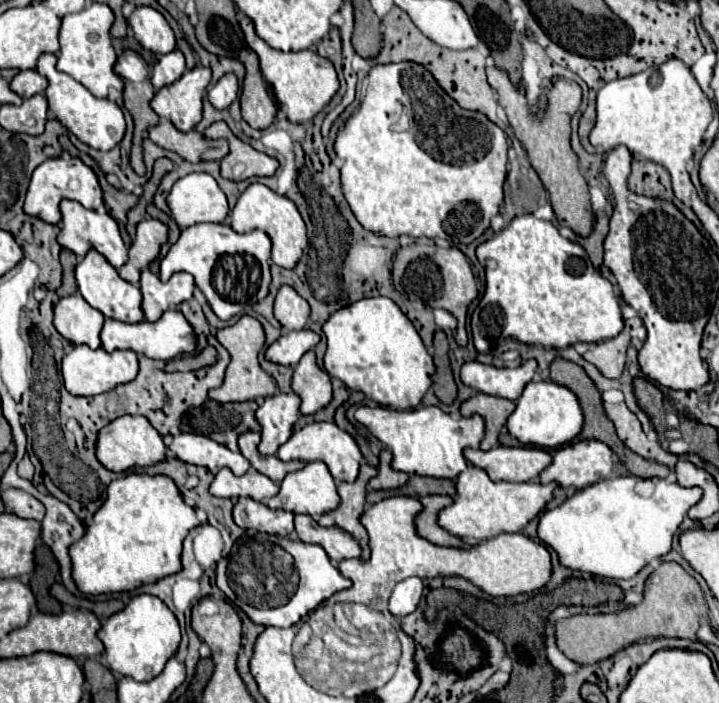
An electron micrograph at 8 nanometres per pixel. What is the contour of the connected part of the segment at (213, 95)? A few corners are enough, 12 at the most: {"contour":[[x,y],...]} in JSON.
{"contour":[[224,74],[210,90],[214,108],[224,110],[238,98],[238,78]]}

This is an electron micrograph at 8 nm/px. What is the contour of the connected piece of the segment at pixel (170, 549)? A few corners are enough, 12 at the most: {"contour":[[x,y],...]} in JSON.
{"contour":[[172,478],[110,484],[70,546],[90,596],[182,570],[200,526]]}

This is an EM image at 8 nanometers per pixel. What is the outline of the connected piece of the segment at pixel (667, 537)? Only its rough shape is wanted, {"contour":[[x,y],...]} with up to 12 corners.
{"contour":[[606,478],[540,518],[560,564],[614,580],[670,552],[700,488]]}

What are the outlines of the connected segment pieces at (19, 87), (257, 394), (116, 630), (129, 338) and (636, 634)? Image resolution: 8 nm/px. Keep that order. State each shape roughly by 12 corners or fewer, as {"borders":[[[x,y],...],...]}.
{"borders":[[[22,70],[10,88],[22,98],[44,94],[48,80],[36,70]],[[252,316],[214,334],[230,352],[216,402],[246,402],[276,392],[258,364],[264,330]],[[152,594],[102,624],[112,672],[148,682],[178,650],[180,626]],[[178,310],[156,322],[108,318],[106,352],[134,350],[154,360],[192,354],[196,334]],[[676,562],[616,614],[556,622],[558,648],[596,664],[648,638],[694,640],[702,594]]]}

